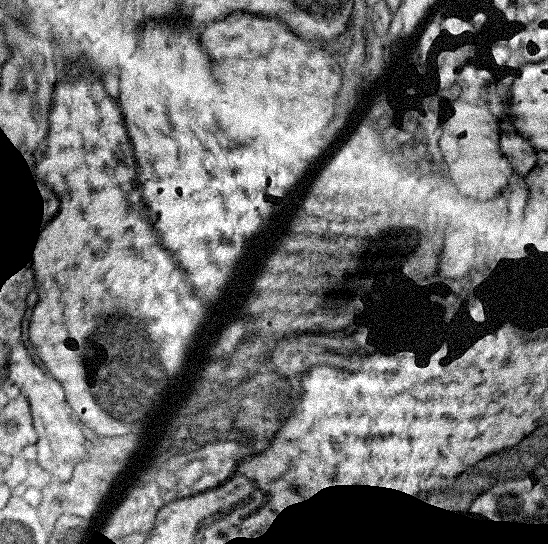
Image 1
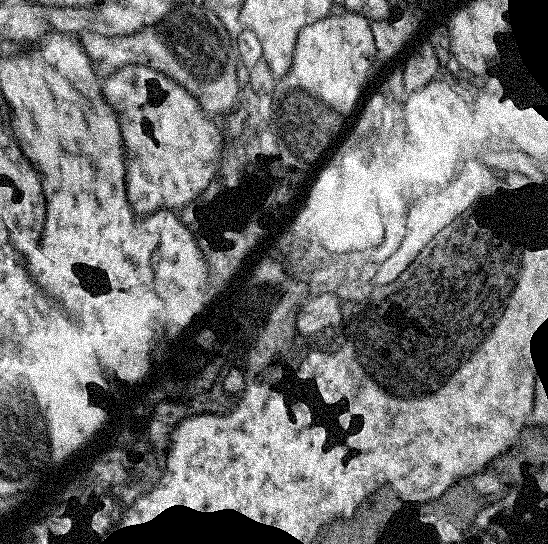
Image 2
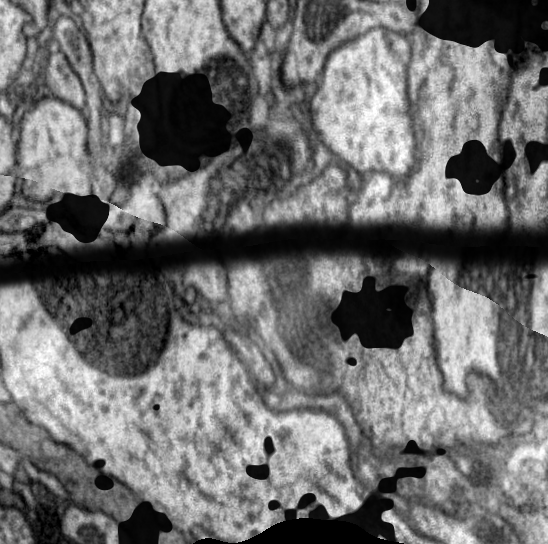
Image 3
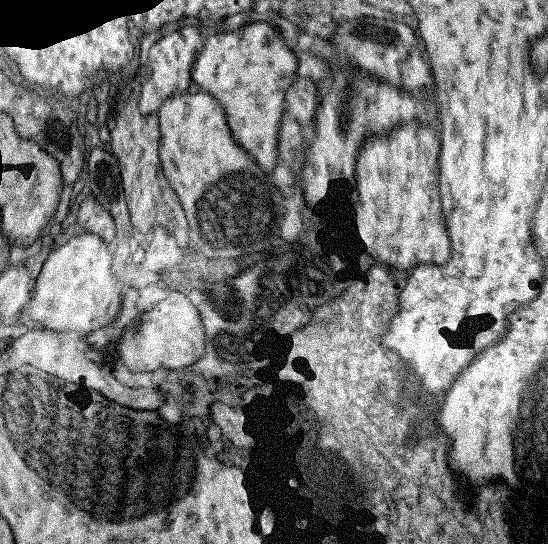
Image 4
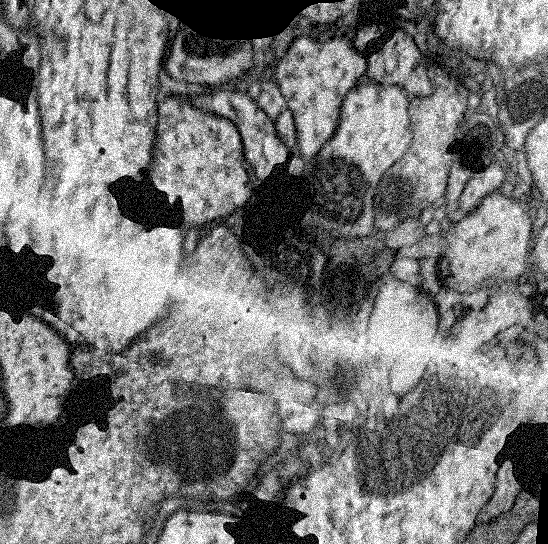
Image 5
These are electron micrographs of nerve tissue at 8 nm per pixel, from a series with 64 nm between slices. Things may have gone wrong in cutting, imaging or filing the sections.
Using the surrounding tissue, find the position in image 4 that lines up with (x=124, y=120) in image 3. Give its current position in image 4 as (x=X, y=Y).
(x=151, y=236)

